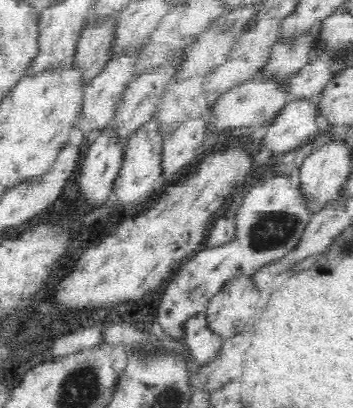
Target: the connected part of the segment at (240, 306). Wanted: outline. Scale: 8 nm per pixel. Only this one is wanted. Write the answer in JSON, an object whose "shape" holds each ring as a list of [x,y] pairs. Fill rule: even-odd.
{"shape":[[[241,276],[226,280],[208,302],[207,324],[223,338],[239,332],[259,306],[257,296],[249,280]]]}

